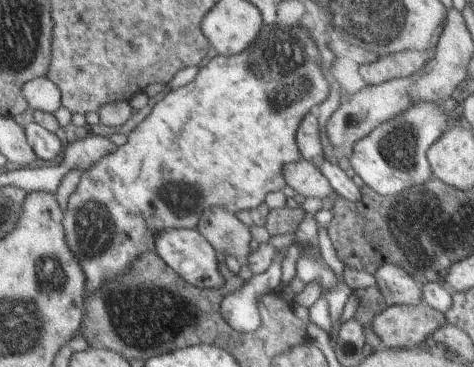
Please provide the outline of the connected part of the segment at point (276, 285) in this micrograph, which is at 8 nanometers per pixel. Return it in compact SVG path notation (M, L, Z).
M286 249L278 250L264 273L254 274L252 279L246 281L244 287L226 295L221 301L221 316L232 329L238 332L254 332L260 327L258 303L266 293L278 291L281 287L280 263L284 261L286 252Z

